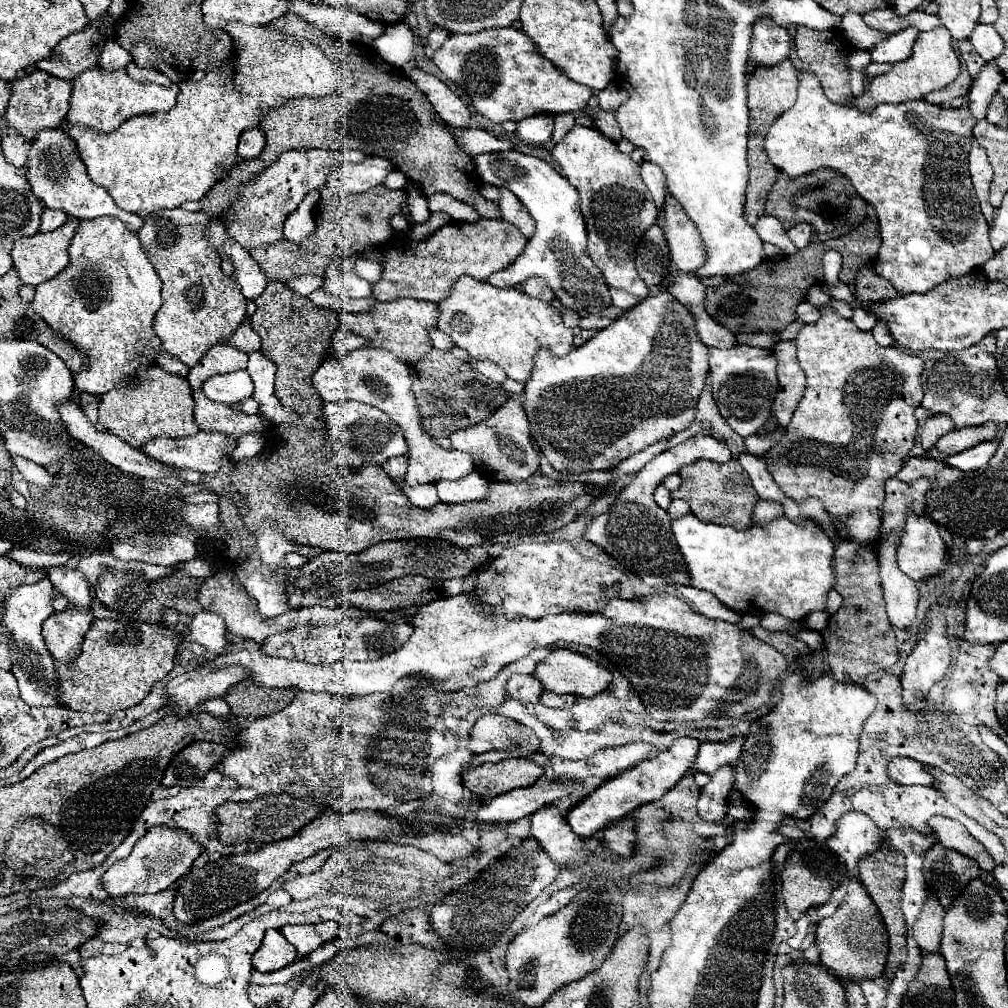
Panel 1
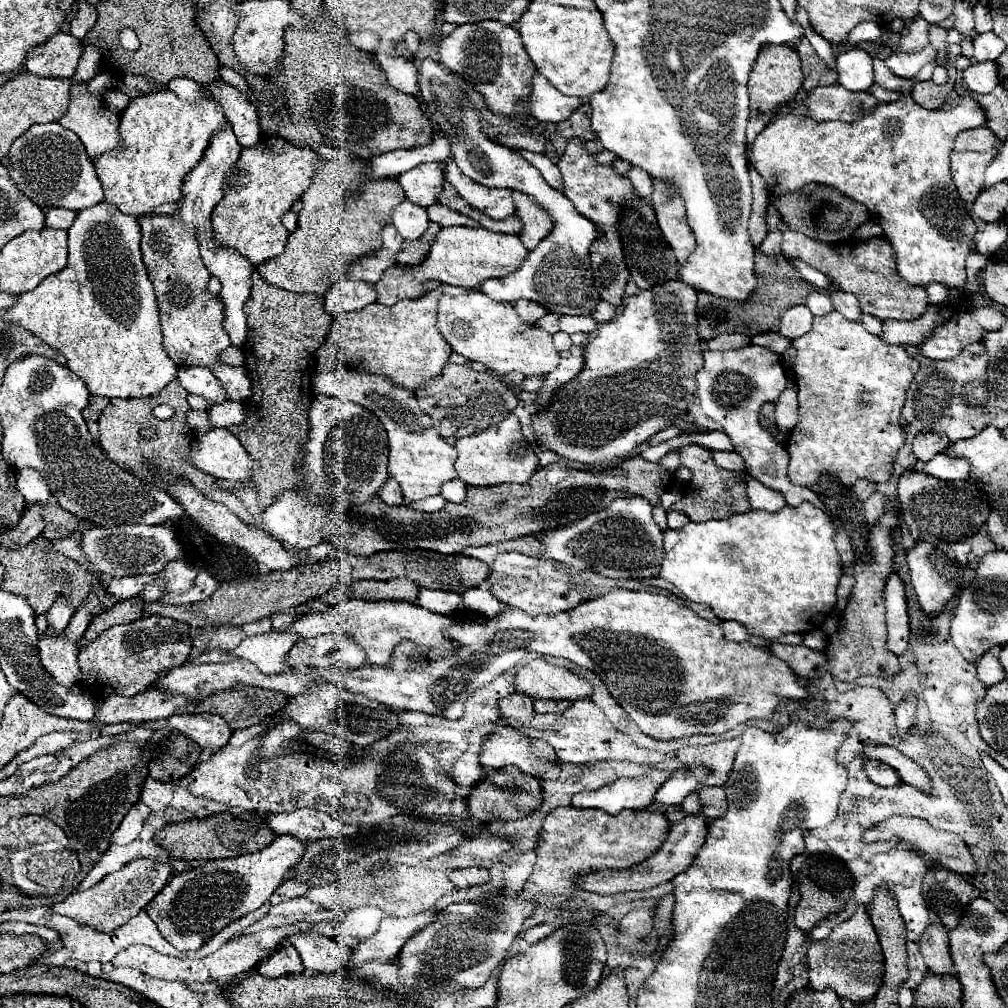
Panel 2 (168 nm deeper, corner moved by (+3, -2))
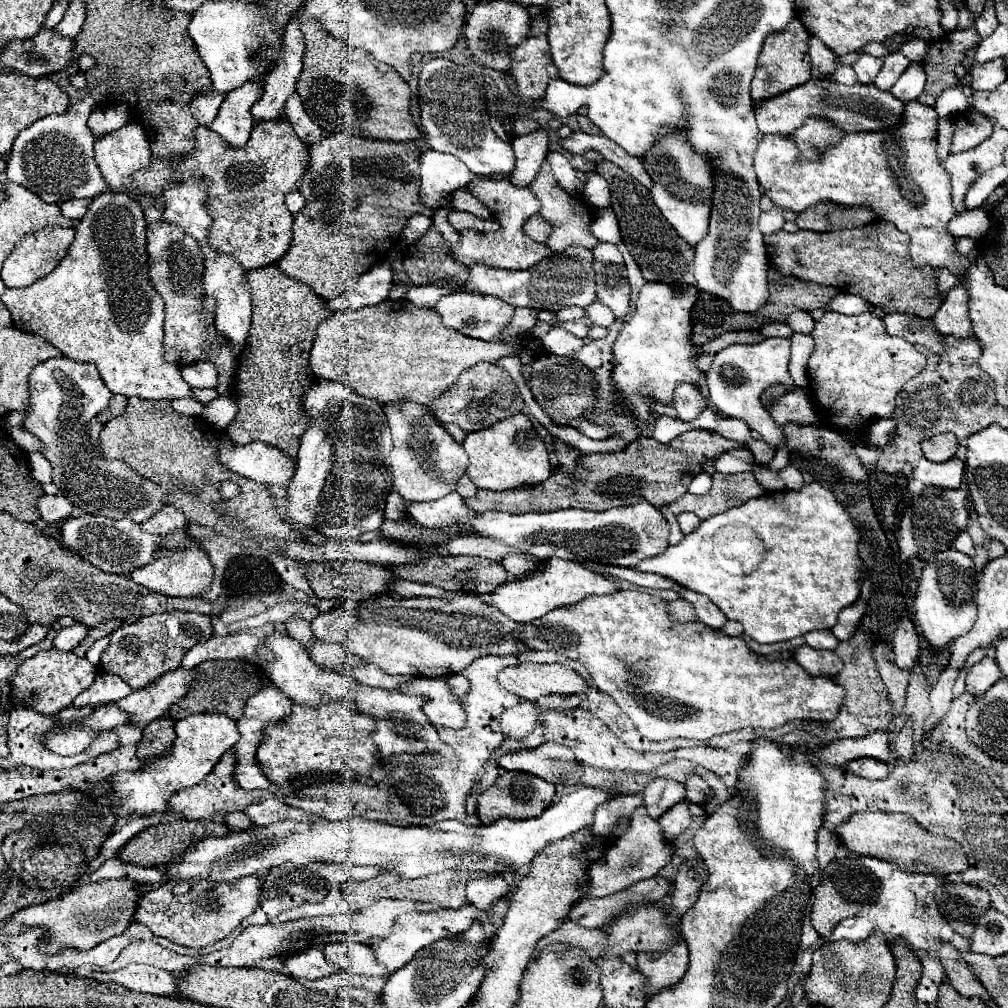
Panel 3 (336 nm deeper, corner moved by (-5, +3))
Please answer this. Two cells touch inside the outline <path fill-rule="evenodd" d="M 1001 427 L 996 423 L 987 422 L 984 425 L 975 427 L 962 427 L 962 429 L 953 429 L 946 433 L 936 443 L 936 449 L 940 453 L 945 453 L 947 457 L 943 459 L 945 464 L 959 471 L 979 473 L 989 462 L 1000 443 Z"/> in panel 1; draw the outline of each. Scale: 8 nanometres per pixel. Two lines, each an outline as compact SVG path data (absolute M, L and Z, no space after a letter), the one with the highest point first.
M987 422L975 427L962 427L946 433L936 443L936 449L945 455L956 455L980 443L992 442L1000 438L1001 427L996 423Z
M1000 438L992 442L980 443L979 446L971 447L956 455L947 455L943 461L947 466L959 469L959 471L979 473L993 457L999 443Z

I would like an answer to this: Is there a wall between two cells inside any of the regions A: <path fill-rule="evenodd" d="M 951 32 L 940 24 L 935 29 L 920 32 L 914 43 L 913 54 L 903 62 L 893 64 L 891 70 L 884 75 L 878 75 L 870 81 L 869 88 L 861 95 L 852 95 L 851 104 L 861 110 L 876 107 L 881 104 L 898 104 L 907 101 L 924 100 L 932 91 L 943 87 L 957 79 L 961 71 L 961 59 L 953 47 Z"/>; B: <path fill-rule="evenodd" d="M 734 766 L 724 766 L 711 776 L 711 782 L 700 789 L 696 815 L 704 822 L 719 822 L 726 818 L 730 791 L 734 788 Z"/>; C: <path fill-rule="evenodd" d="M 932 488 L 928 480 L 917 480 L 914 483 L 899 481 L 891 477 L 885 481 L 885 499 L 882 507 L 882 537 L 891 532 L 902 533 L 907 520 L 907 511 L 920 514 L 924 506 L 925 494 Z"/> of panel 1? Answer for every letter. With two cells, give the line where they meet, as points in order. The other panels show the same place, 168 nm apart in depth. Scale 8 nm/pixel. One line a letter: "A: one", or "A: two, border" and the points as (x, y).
A: one
B: one
C: one

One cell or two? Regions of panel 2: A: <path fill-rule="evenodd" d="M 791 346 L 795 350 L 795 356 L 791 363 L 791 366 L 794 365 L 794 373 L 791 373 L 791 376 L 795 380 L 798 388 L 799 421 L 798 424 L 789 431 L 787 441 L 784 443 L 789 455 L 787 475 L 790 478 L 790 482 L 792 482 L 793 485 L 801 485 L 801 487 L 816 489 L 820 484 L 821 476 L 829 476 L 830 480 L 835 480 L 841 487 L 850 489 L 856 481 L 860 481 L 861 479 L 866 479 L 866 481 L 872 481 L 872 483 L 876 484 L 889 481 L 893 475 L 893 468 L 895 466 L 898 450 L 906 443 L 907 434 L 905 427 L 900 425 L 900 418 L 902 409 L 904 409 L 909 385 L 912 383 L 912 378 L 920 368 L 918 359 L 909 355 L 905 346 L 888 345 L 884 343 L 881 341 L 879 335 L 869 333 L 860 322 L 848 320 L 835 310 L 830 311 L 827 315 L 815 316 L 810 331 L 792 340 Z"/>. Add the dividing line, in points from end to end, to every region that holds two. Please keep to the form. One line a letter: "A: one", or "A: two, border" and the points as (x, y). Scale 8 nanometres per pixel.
A: one

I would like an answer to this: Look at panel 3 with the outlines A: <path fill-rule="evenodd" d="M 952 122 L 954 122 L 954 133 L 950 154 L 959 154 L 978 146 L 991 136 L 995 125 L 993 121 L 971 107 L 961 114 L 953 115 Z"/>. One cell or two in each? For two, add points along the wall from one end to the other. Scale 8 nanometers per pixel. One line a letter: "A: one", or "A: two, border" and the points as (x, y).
A: one

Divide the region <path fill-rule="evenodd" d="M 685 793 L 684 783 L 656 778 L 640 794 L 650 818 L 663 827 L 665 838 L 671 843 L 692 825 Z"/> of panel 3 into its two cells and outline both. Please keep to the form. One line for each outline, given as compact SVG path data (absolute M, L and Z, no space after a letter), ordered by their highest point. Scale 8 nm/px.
M656 778L647 784L641 792L643 806L646 806L650 818L659 820L672 806L685 801L684 783L666 778Z
M687 801L678 802L670 810L657 820L664 829L664 835L668 842L673 840L692 825L692 814L688 811Z

